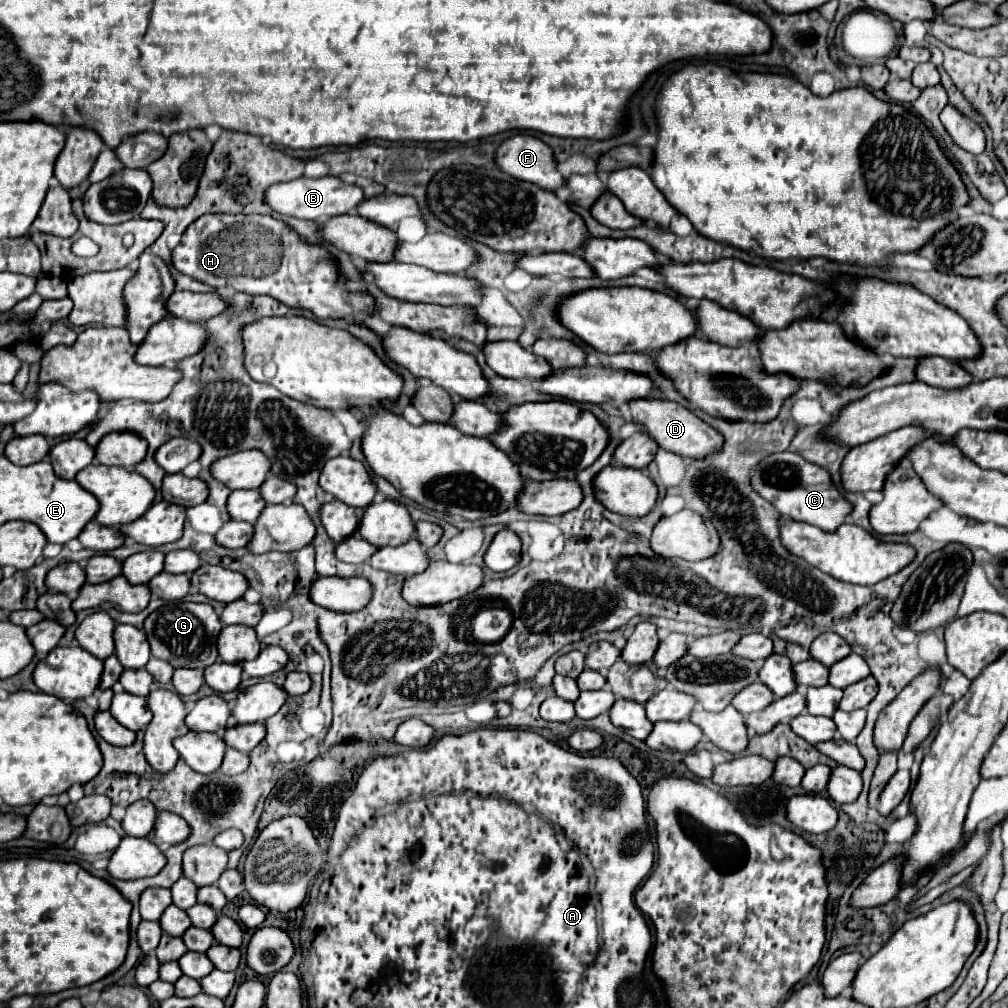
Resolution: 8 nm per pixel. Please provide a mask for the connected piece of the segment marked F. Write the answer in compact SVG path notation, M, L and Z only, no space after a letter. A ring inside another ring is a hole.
M517 134L501 142L495 152L495 164L523 182L533 182L545 190L557 190L565 184L555 170L553 150L535 136Z

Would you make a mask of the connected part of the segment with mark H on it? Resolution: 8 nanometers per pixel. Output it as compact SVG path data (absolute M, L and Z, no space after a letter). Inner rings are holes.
M207 214L195 220L185 232L181 242L171 250L171 264L175 270L219 288L233 288L237 292L245 294L267 294L291 308L307 308L317 318L345 318L353 316L357 324L363 324L363 320L371 314L373 298L365 292L351 292L347 290L345 282L339 280L337 266L327 254L327 250L319 246L305 244L285 222L273 220L271 216L261 214Z

